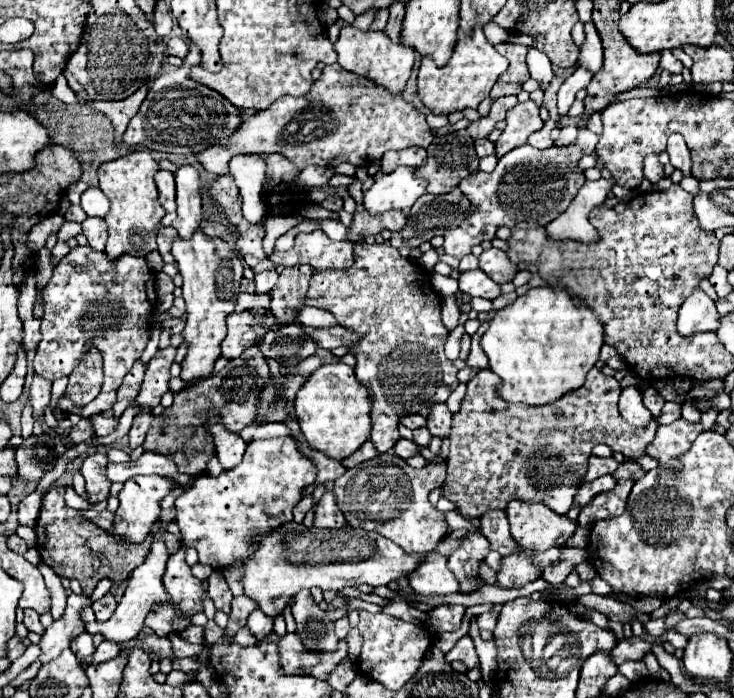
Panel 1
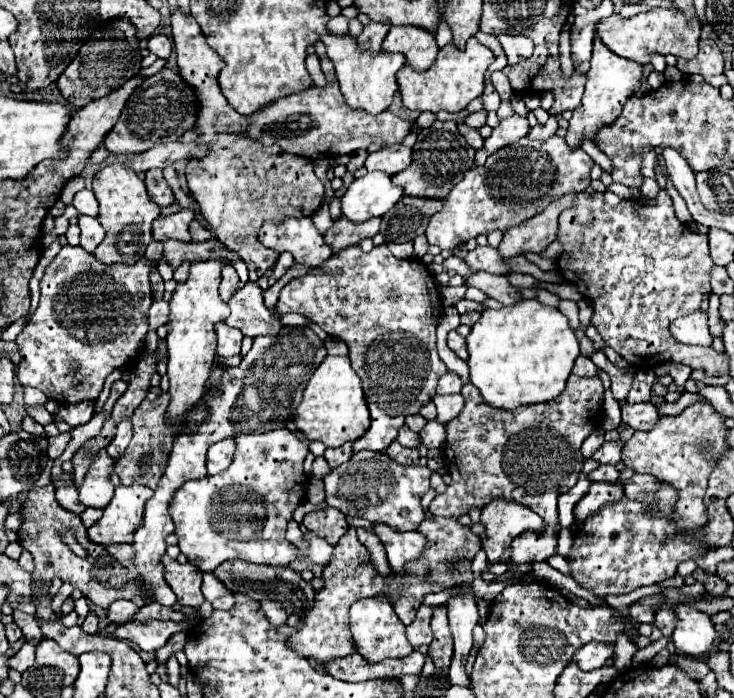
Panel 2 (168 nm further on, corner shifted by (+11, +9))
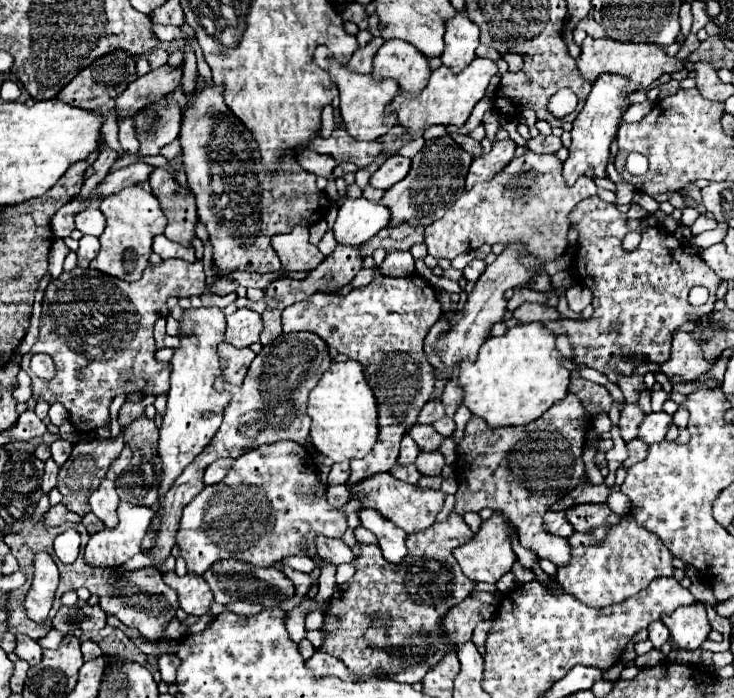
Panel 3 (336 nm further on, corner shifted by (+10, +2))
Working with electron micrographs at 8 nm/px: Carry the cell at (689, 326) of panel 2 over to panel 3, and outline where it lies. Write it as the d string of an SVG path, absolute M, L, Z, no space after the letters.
M676 333L672 339L672 349L670 349L670 361L662 363L662 373L668 377L680 377L682 383L696 381L702 373L706 373L712 363L700 361L702 353L698 353L698 341L690 337L690 333Z

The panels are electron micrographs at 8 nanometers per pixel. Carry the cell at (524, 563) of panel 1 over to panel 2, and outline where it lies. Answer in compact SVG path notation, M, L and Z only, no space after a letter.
M569 376L569 382L561 396L545 404L529 404L519 406L517 410L497 410L483 402L479 390L467 382L461 390L465 398L465 408L457 418L447 422L447 442L443 446L445 466L453 478L447 490L433 498L429 504L429 512L435 516L461 516L467 514L475 506L483 506L493 498L513 498L531 510L535 510L545 520L545 534L525 532L517 536L511 544L511 558L507 560L509 566L523 566L545 562L549 556L555 554L557 546L557 498L563 490L571 490L573 482L577 482L577 474L583 466L581 444L583 440L597 428L603 416L603 382L599 376Z

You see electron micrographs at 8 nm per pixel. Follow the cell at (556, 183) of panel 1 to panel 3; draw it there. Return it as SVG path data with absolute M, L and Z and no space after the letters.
M526 151L522 157L516 157L502 173L498 173L492 181L486 183L478 183L474 185L474 189L464 191L460 195L460 199L446 211L446 215L438 221L434 221L434 225L426 227L426 247L428 253L436 259L454 259L460 253L466 251L474 251L480 245L488 243L522 243L526 247L528 253L532 253L534 257L542 259L542 261L554 261L560 255L564 255L566 247L568 247L568 229L570 229L570 219L568 215L574 211L576 203L580 203L586 197L596 195L596 185L590 177L580 177L576 181L574 187L568 187L564 177L562 177L562 165L558 161L556 155L538 155L538 153L530 153Z

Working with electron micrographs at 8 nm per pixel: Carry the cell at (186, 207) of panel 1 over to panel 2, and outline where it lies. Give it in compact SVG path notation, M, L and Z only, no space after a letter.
M181 208L175 214L169 216L159 216L153 222L153 236L155 240L161 238L175 238L175 240L183 240L189 242L189 222L195 218L195 212L191 208Z

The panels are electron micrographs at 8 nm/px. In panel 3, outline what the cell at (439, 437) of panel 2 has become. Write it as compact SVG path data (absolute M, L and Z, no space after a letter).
M420 453L414 465L416 465L416 469L420 471L420 475L436 477L436 475L442 473L444 457L442 457L442 453Z

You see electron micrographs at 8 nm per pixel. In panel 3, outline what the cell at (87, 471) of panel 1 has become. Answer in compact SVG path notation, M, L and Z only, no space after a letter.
M102 479L100 487L90 495L92 513L94 513L108 529L114 529L114 527L118 525L118 515L116 515L118 503L120 503L120 497L118 497L118 493L116 493L116 485L114 485L114 481L110 481L110 479Z

